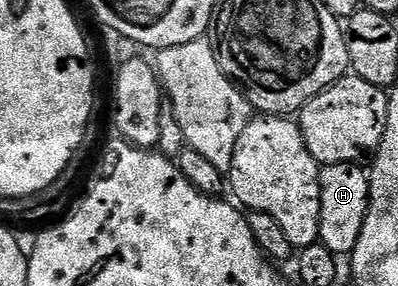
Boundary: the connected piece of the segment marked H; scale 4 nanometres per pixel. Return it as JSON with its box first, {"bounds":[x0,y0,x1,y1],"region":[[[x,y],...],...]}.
{"bounds":[319,163,370,257],"region":[[[357,163],[328,165],[319,170],[320,177],[320,229],[319,240],[336,257],[353,256],[360,229],[370,204],[370,177],[365,166]]]}

